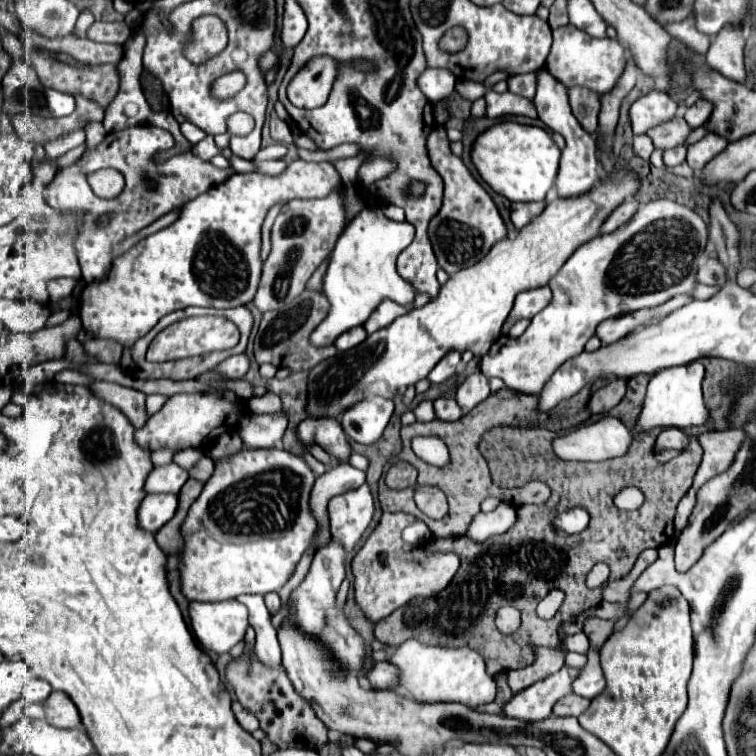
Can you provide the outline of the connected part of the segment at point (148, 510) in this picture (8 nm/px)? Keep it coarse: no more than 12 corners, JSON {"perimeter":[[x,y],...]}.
{"perimeter":[[175,493],[147,495],[139,525],[159,531],[177,511]]}

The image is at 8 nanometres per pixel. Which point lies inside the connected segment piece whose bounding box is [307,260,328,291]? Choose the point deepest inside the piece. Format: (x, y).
(316, 282)

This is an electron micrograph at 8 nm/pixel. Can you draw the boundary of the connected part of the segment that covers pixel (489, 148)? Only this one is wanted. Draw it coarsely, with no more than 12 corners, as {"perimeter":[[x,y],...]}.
{"perimeter":[[513,121],[481,133],[471,159],[495,193],[545,201],[561,151]]}

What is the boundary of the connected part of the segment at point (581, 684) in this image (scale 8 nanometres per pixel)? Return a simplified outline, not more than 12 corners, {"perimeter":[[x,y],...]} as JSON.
{"perimeter":[[599,655],[589,661],[575,679],[573,691],[593,699],[605,689]]}

